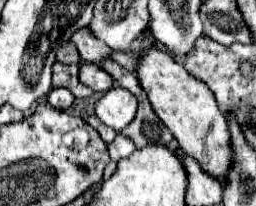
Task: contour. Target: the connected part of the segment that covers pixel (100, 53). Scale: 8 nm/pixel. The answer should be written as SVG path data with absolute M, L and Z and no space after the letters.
M81 28L77 30L73 36L71 36L71 42L77 46L79 54L81 54L81 60L87 60L87 62L95 62L95 64L101 64L104 70L106 70L107 58L111 56L111 48L103 42L99 42L91 30L87 28Z

